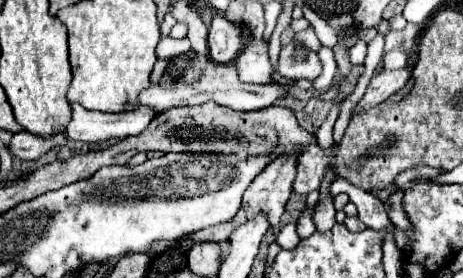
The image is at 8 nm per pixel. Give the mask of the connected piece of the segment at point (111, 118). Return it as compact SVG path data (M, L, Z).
M70 103L70 109L72 117L64 133L74 141L84 143L102 143L108 139L124 139L128 135L138 135L160 113L148 107L138 107L126 113L100 113L88 111L76 103Z

